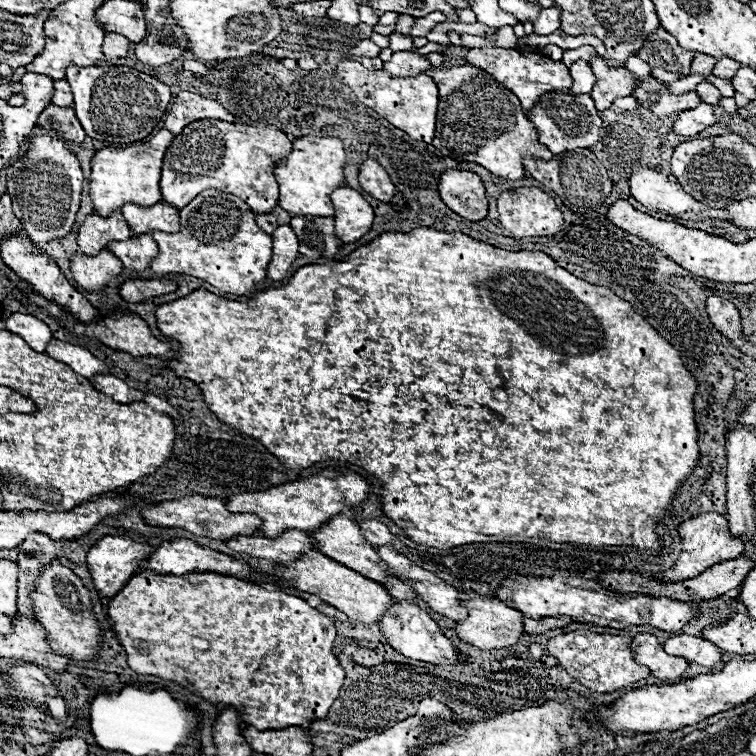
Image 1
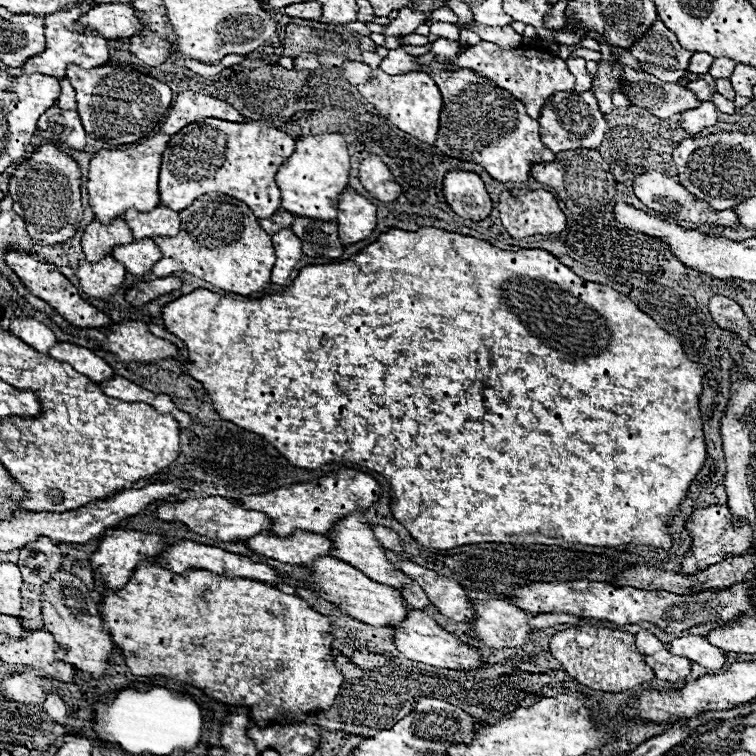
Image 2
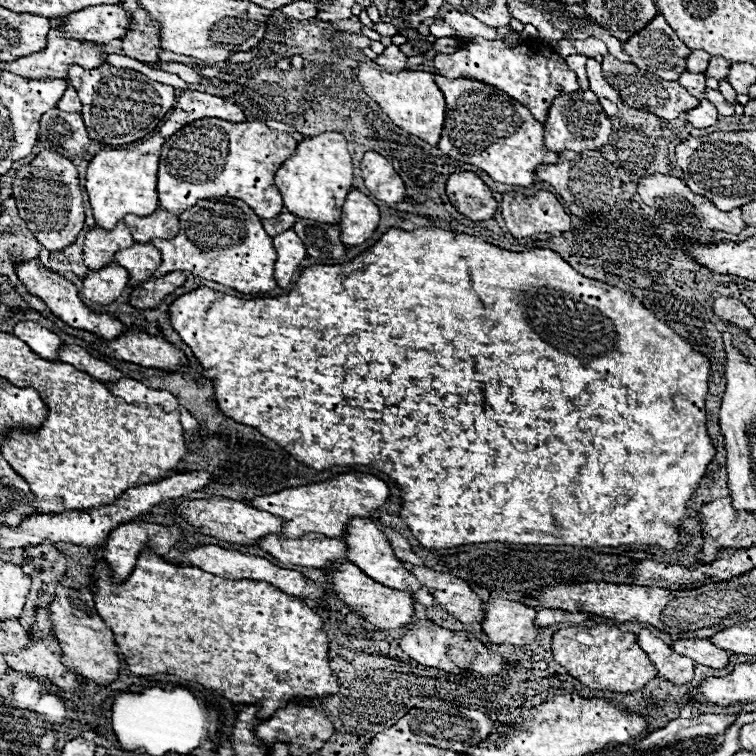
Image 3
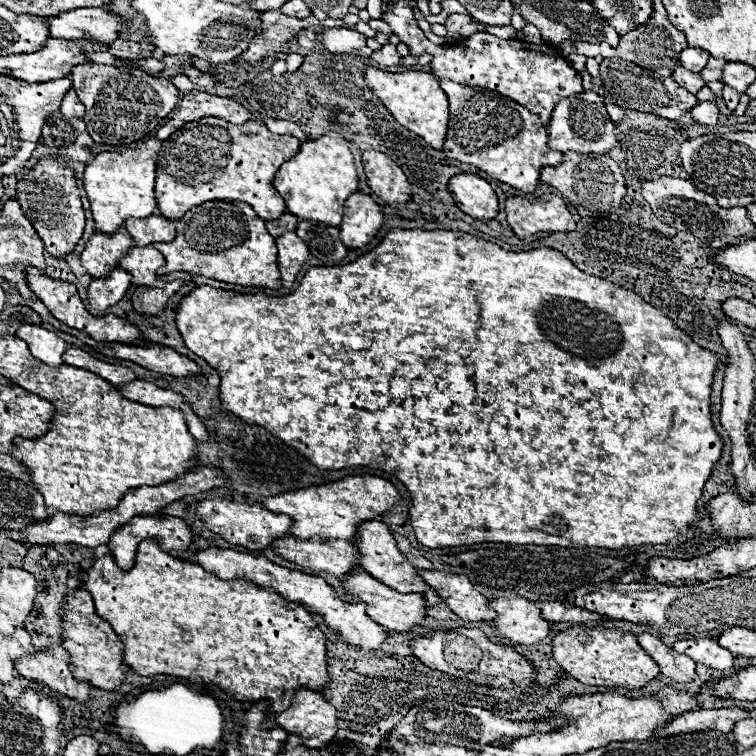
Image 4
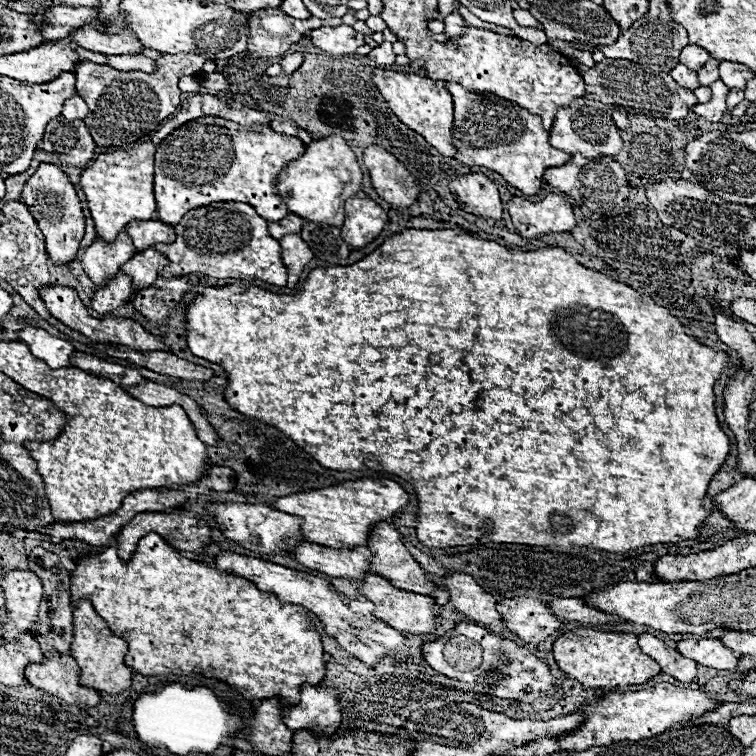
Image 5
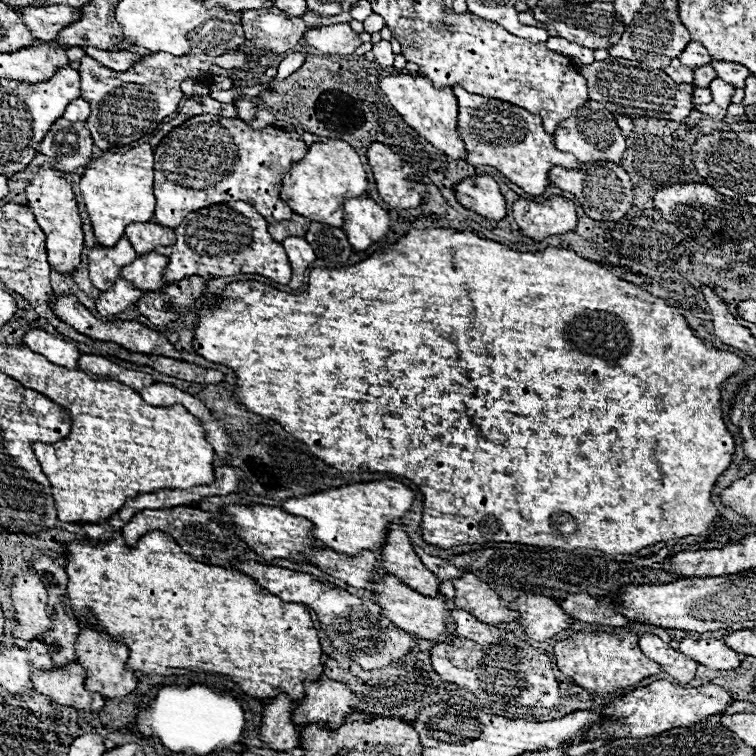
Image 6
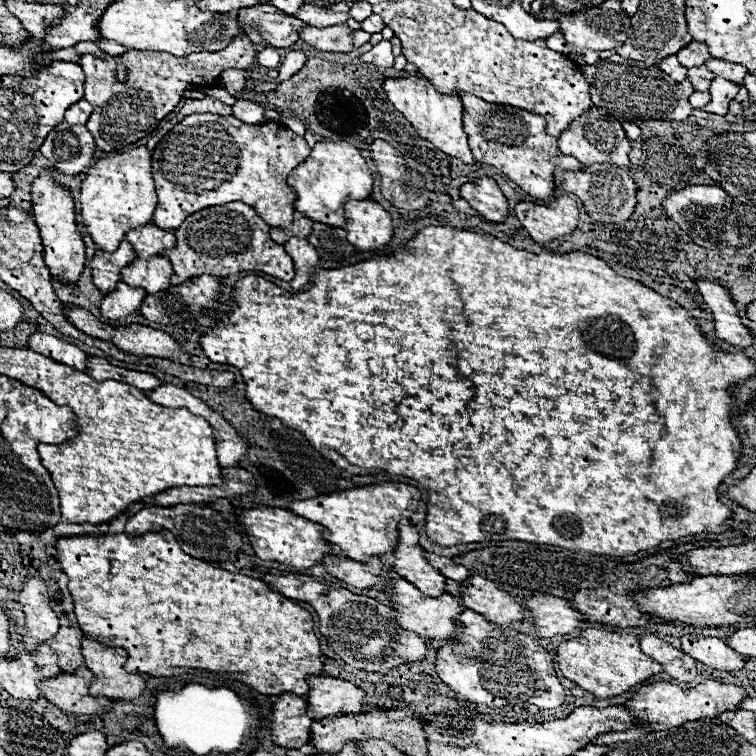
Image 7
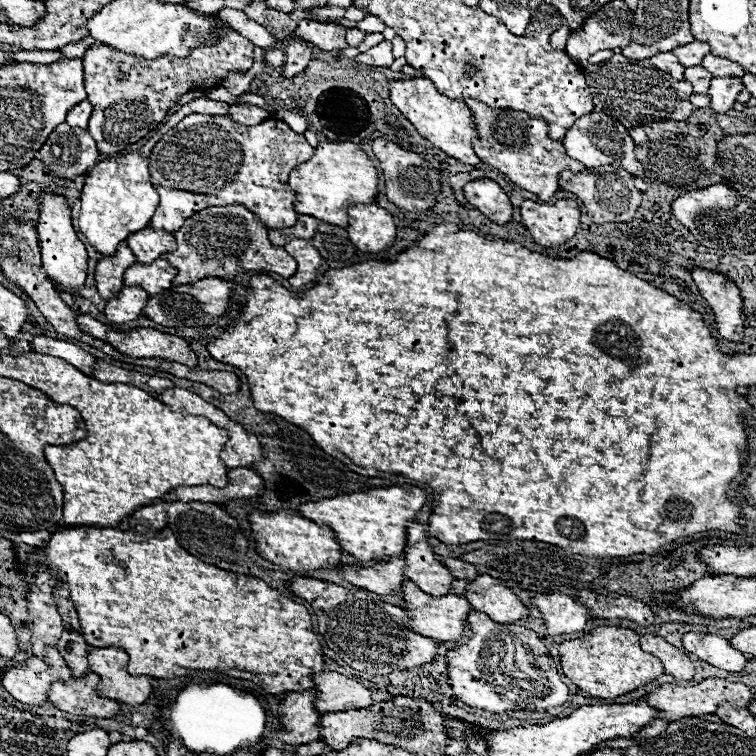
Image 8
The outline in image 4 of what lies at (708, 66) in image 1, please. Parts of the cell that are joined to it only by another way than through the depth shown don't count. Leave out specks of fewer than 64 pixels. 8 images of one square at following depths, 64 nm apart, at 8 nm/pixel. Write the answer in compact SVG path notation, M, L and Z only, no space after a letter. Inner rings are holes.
M688 46L688 48L684 48L684 52L680 52L680 64L684 68L688 68L690 72L700 72L704 68L704 64L708 62L708 58L710 58L710 54L704 52L702 48Z

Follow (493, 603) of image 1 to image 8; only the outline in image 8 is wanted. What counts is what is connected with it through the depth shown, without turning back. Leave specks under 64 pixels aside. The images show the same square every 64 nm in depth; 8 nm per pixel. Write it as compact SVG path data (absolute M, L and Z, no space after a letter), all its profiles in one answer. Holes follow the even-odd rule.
M540 594L532 598L532 604L542 612L542 620L552 636L582 632L592 620L592 612L572 596Z

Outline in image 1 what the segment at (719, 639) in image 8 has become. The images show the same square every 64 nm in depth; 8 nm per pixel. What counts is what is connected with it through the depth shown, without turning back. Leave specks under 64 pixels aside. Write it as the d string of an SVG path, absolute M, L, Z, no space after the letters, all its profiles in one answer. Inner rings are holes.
M680 634L664 642L664 650L672 656L682 656L688 662L696 662L706 668L716 668L722 664L722 650L700 636Z

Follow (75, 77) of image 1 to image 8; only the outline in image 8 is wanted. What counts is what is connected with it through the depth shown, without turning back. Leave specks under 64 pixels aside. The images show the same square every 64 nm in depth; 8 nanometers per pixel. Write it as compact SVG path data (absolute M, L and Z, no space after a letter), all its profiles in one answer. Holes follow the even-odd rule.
M216 22L218 28L222 28L222 32L218 34L220 40L214 46L196 46L190 50L190 54L186 58L174 58L174 56L160 56L160 60L138 60L134 56L116 52L108 46L90 46L84 54L84 86L88 92L88 102L94 106L94 112L90 116L88 122L88 130L92 134L92 138L98 144L98 150L102 154L114 156L120 154L122 150L126 150L130 144L136 144L140 138L144 138L146 134L150 134L168 114L168 110L176 104L178 96L188 92L188 90L198 90L198 88L216 88L222 84L222 80L230 74L230 72L248 72L252 68L252 60L254 60L254 44L250 40L246 40L244 36L240 36L234 30L224 28L220 22Z

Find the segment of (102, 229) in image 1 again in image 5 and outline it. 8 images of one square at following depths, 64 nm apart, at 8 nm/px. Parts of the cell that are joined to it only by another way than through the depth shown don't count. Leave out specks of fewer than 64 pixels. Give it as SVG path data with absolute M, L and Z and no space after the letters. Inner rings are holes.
M120 232L114 242L104 242L96 238L92 246L86 248L82 262L84 270L96 286L104 286L112 276L120 272L120 266L132 260L136 248L132 248L132 240L128 240L126 232Z

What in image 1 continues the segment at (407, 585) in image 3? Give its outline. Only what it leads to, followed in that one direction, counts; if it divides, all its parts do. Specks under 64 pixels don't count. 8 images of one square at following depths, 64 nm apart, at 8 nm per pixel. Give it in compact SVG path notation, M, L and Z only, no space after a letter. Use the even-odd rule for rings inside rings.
M344 514L336 516L336 518L332 518L328 524L324 524L320 530L310 532L310 536L314 538L316 548L318 548L324 556L328 556L328 558L332 558L332 560L336 560L336 562L340 562L340 564L344 564L344 566L348 566L348 568L360 572L362 576L366 576L366 578L370 578L370 580L376 580L376 582L382 582L382 580L386 580L386 578L394 578L394 576L388 572L388 566L384 566L384 562L380 560L380 556L378 556L378 552L374 550L374 546L364 540L364 534L360 532L360 526L358 526L350 516L344 516Z

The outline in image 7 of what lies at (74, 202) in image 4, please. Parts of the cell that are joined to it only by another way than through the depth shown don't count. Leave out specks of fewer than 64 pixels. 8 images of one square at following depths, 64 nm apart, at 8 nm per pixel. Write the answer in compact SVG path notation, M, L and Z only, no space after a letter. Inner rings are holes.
M42 170L38 180L32 184L32 204L34 204L34 220L42 236L44 262L50 270L50 276L60 282L76 284L84 272L86 252L84 252L82 236L76 228L74 200L70 196L70 190L56 184L56 180L50 176L50 170Z

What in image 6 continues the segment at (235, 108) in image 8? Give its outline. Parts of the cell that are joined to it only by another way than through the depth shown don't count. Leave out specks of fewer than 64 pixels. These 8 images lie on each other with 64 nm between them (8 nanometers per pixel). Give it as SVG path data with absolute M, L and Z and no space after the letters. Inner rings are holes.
M236 100L236 112L238 112L240 120L250 122L250 120L254 120L254 118L256 118L258 108L256 108L252 102L248 102L248 100Z

